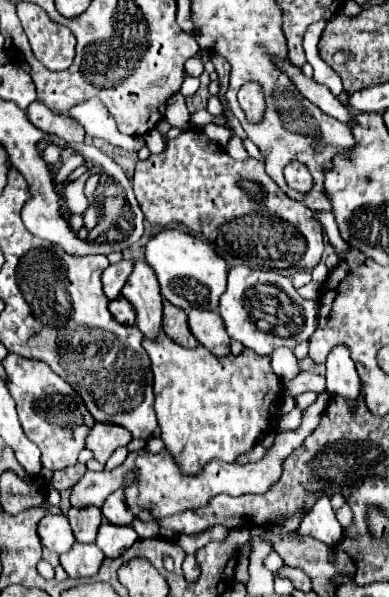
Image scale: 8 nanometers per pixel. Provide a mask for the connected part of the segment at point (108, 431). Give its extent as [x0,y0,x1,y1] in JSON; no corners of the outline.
[86,423,132,463]

